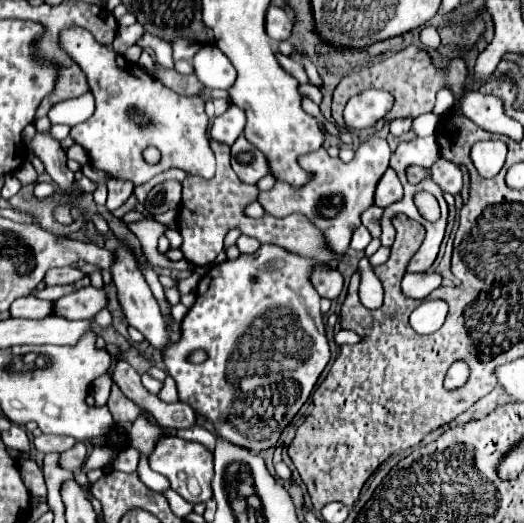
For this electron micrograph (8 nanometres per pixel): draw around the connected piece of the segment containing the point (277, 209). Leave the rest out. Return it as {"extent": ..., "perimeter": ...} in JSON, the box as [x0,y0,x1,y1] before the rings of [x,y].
{"extent":[257,137,391,253],"perimeter":[[[379,137],[367,139],[355,151],[355,159],[351,163],[343,163],[341,159],[331,159],[325,149],[319,149],[315,153],[307,153],[301,157],[301,167],[315,173],[309,185],[293,189],[285,183],[275,183],[271,191],[259,193],[257,201],[263,205],[266,213],[274,217],[287,217],[295,211],[307,215],[309,221],[313,221],[327,235],[329,245],[333,245],[337,253],[345,253],[349,249],[353,229],[361,225],[359,221],[361,213],[373,205],[375,187],[381,175],[389,167],[389,157],[391,157],[389,145],[385,139]]]}

